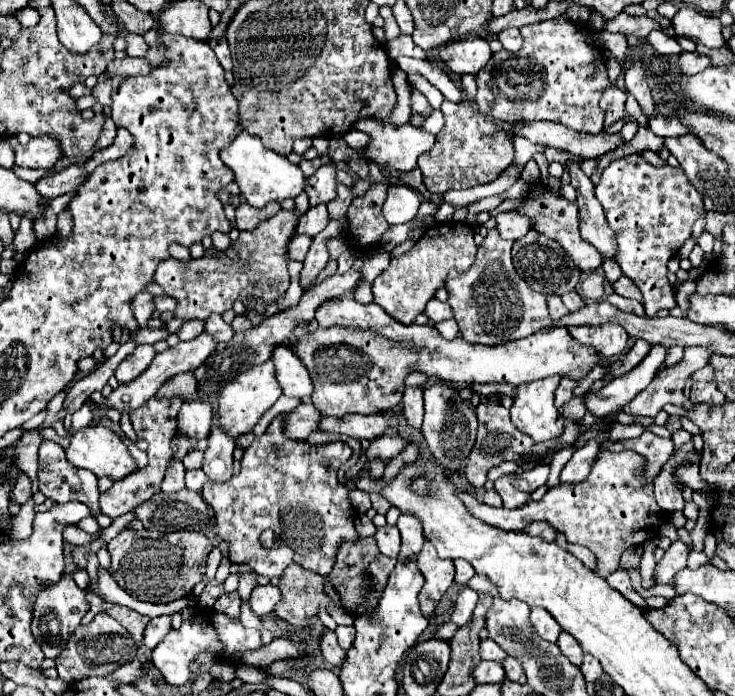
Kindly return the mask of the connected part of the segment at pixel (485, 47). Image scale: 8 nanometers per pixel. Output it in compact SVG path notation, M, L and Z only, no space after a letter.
M465 39L465 41L455 41L447 47L441 49L439 57L447 63L447 67L457 73L465 75L471 73L475 75L479 69L483 69L491 57L491 49L487 39Z

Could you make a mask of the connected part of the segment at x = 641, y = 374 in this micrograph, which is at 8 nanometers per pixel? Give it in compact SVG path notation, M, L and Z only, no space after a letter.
M653 345L649 355L629 373L609 381L609 385L597 393L589 393L585 399L587 409L595 417L607 417L615 411L621 411L637 393L641 393L657 375L661 365L665 363L667 349L665 345Z

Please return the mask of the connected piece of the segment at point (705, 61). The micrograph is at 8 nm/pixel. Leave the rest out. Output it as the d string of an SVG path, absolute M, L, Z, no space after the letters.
M683 51L681 55L679 55L679 59L677 59L677 67L679 67L679 71L683 73L683 75L695 75L695 73L699 73L699 71L703 71L705 67L709 67L711 65L711 61L709 61L709 57L705 57L705 55L699 55L699 53L687 53L687 51Z

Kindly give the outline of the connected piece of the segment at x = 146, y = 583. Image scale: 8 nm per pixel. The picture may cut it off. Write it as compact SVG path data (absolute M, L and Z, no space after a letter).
M123 529L109 545L111 553L111 569L109 573L119 583L119 587L127 589L139 601L149 603L169 603L181 597L187 597L193 587L205 577L205 561L213 549L213 543L205 533L195 531L177 531L177 533L161 533L161 531L133 531Z

